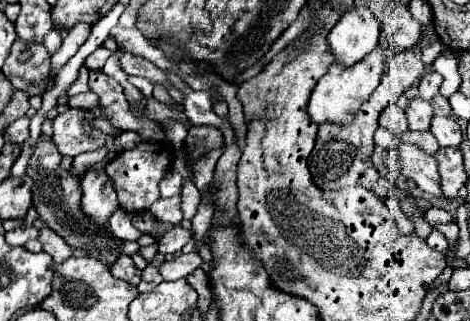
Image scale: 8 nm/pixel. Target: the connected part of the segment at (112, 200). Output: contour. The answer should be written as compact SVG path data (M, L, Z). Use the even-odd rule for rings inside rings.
M88 171L80 185L84 191L84 197L82 197L84 213L88 213L90 219L100 227L106 225L112 213L118 209L118 197L110 177L106 175L106 171L100 171L100 173Z

